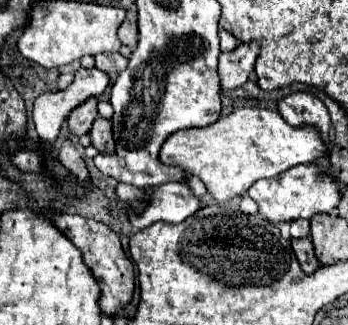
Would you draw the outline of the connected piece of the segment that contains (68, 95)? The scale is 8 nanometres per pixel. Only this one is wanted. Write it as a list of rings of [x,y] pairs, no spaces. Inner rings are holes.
[[[80,67],[76,71],[74,80],[69,87],[62,89],[62,91],[56,91],[56,93],[44,93],[42,97],[38,97],[36,103],[34,103],[34,123],[36,123],[40,147],[46,149],[46,151],[52,151],[54,145],[56,145],[56,141],[58,141],[58,133],[60,133],[64,119],[68,117],[74,107],[82,105],[86,99],[100,97],[102,91],[108,87],[108,83],[110,83],[108,73],[104,73],[104,71],[96,69],[96,67],[92,67],[92,69]]]

